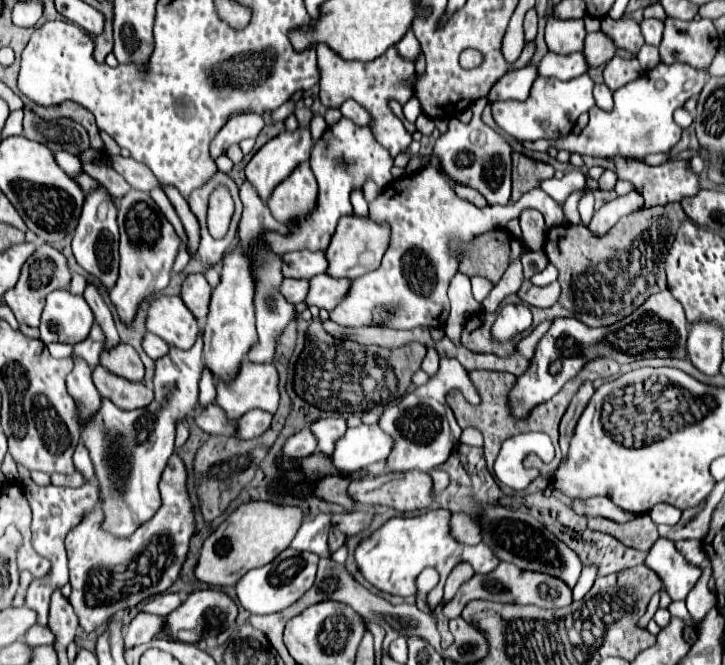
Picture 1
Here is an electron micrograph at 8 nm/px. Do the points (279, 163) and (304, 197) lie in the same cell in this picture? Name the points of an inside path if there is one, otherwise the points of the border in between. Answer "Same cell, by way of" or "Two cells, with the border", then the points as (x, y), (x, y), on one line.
Two cells, with the border (266, 203), (272, 190), (284, 178), (287, 178), (296, 169), (298, 164), (309, 161)

